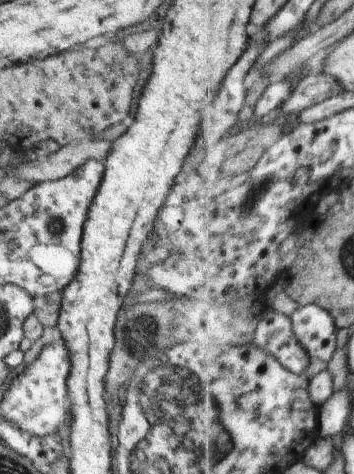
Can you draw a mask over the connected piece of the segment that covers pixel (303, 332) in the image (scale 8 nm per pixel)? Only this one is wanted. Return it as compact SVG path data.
M316 302L312 305L302 305L292 318L294 332L311 354L311 367L305 374L308 379L317 378L328 369L338 349L337 323L334 316Z

